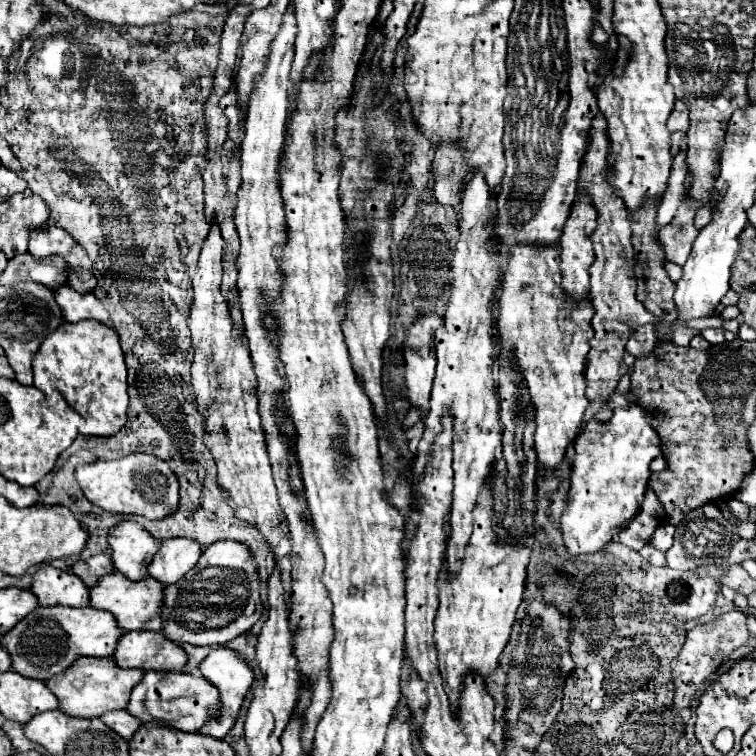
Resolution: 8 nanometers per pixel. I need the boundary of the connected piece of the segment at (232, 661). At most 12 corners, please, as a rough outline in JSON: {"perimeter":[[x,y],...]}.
{"perimeter":[[232,648],[212,650],[200,672],[220,690],[220,712],[202,734],[232,730],[254,670]]}

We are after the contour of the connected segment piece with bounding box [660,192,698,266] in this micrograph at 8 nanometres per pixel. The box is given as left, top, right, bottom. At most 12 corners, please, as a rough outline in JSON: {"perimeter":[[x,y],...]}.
{"perimeter":[[681,196],[671,224],[660,230],[666,260],[684,266],[698,236],[697,208]]}

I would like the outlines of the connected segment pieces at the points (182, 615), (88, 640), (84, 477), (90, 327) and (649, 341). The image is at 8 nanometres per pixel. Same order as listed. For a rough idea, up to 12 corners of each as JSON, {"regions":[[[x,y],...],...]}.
{"regions":[[[218,540],[166,586],[162,634],[226,644],[262,616],[246,544]],[[38,606],[2,636],[12,668],[50,680],[112,656],[114,614]],[[156,456],[76,468],[102,510],[162,520],[178,510],[178,478]],[[64,322],[32,362],[34,386],[58,390],[88,422],[84,436],[126,424],[118,336]],[[654,324],[632,330],[626,350],[634,358],[646,358],[656,342]]]}

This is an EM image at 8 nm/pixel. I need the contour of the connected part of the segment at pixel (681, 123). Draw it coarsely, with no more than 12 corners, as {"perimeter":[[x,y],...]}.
{"perimeter":[[676,100],[674,112],[668,118],[668,128],[686,132],[686,106]]}

